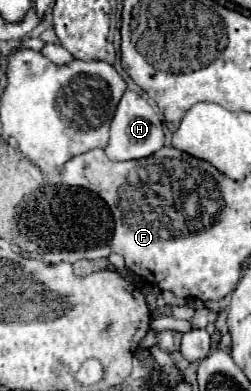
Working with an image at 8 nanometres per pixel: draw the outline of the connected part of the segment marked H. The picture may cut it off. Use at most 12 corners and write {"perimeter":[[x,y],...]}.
{"perimeter":[[126,90],[104,148],[110,160],[146,158],[164,146],[162,120]]}

